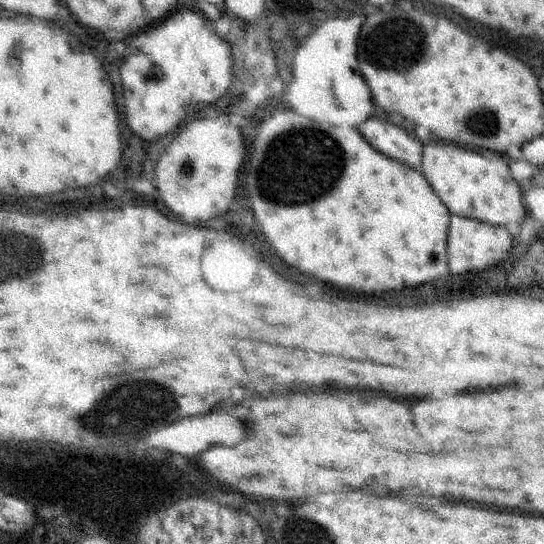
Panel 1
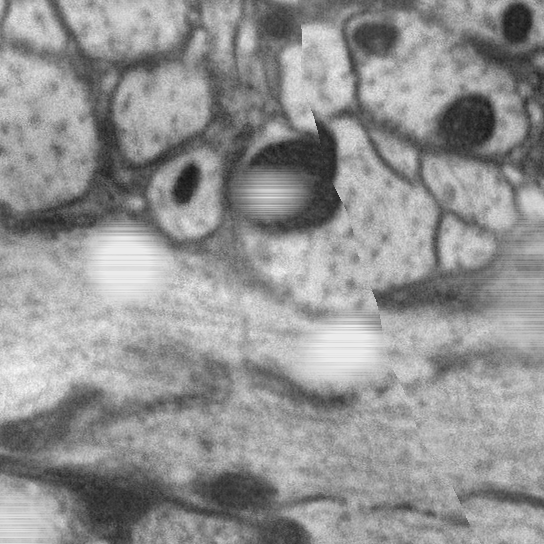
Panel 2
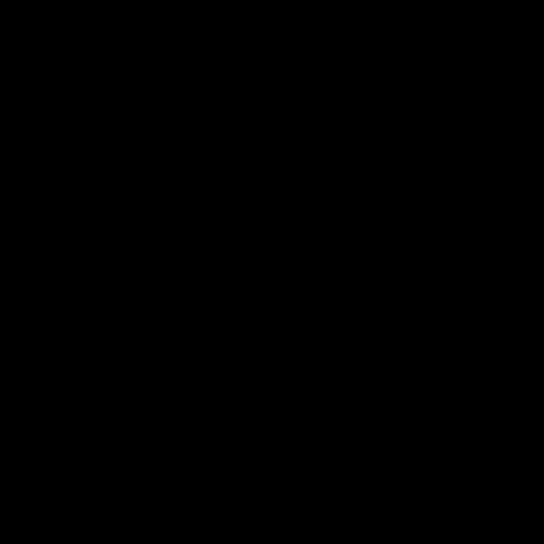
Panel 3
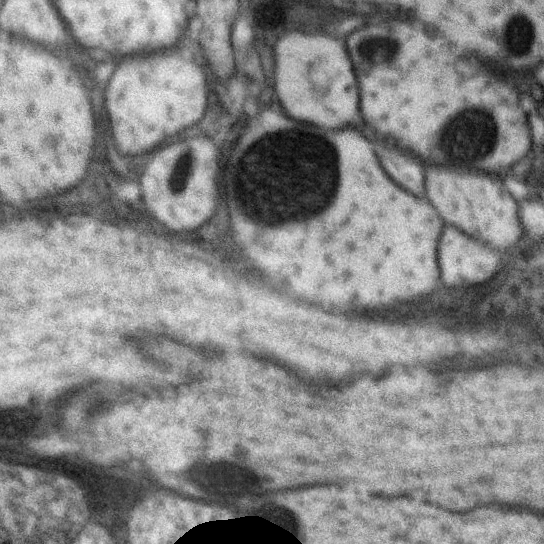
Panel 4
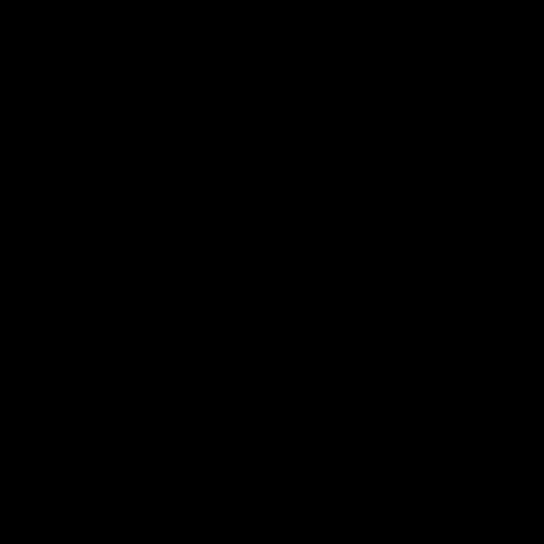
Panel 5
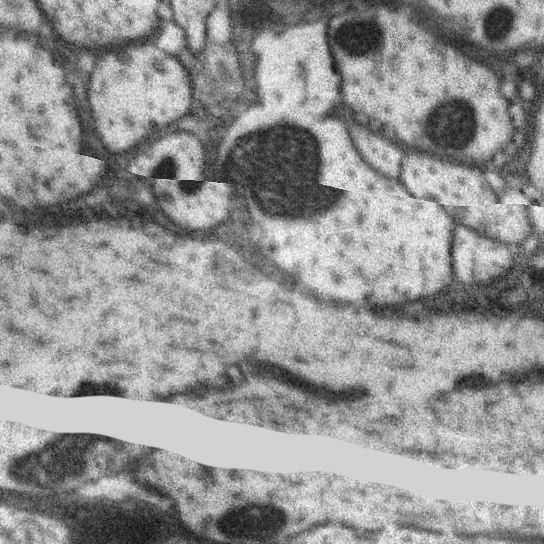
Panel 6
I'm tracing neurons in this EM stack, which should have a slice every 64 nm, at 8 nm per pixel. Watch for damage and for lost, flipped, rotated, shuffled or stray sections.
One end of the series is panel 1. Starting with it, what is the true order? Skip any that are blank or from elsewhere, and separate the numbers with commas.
1, 6, 2, 4

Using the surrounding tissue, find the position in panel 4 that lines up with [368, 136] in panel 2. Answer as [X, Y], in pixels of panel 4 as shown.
[371, 148]

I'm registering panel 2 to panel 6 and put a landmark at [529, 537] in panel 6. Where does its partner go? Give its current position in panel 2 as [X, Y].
[514, 496]

